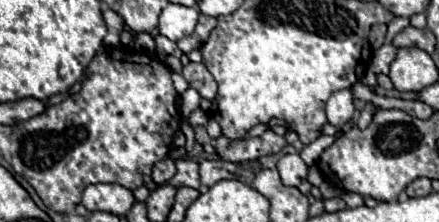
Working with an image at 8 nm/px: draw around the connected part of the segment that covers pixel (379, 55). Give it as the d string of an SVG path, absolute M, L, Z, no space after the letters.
M384 44L384 46L380 46L378 50L374 50L368 68L370 68L374 74L388 74L388 68L390 68L392 60L396 58L396 52L398 52L398 48L396 48L394 44Z

